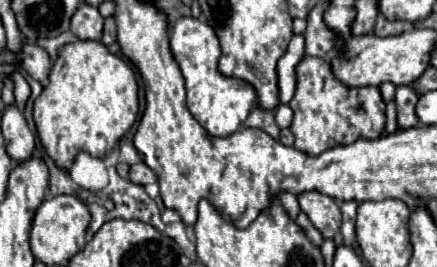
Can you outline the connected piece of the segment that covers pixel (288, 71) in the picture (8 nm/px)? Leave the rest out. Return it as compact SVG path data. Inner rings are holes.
M296 34L290 44L286 54L278 62L278 88L280 88L280 102L288 104L292 100L292 94L296 90L296 64L300 62L304 54L304 34Z

